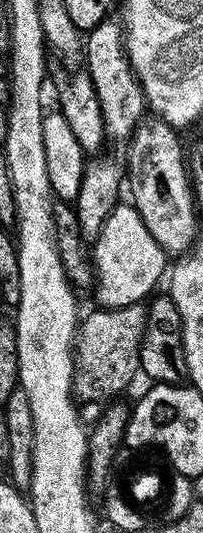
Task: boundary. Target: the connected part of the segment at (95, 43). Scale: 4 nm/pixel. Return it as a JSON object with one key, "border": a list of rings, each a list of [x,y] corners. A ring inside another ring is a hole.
{"border":[[[117,19],[99,22],[94,29],[88,30],[84,42],[84,68],[89,69],[87,77],[93,86],[93,92],[97,94],[97,102],[105,120],[106,142],[110,146],[112,144],[128,146],[134,130],[146,116],[147,102],[141,84],[129,65],[129,56],[125,54],[125,30],[122,22]]]}

